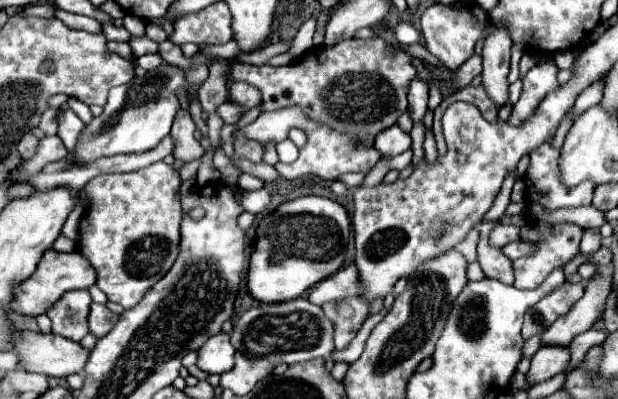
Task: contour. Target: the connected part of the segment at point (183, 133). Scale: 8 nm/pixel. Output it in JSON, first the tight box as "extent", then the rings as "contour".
{"extent":[171,109,205,163],"contour":[[[179,109],[177,117],[173,121],[171,137],[173,137],[173,143],[175,143],[173,157],[177,161],[191,163],[191,161],[199,159],[205,153],[205,149],[201,147],[201,143],[195,139],[195,123],[193,123],[189,111]]]}

